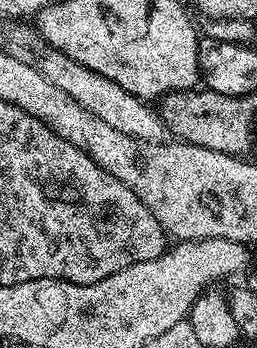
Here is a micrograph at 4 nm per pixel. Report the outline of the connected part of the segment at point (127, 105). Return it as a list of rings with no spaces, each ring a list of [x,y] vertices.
[[[47,49],[47,52],[37,60],[37,66],[46,79],[57,85],[57,89],[65,89],[65,93],[69,93],[69,97],[73,97],[77,105],[89,109],[93,117],[101,117],[101,121],[113,125],[113,129],[118,129],[129,137],[137,137],[141,141],[158,143],[164,138],[165,128],[158,110],[144,100],[138,99],[133,93],[121,89],[117,81],[109,81],[109,77],[101,77],[101,73],[93,73],[93,69],[73,61],[73,57],[54,49]]]

